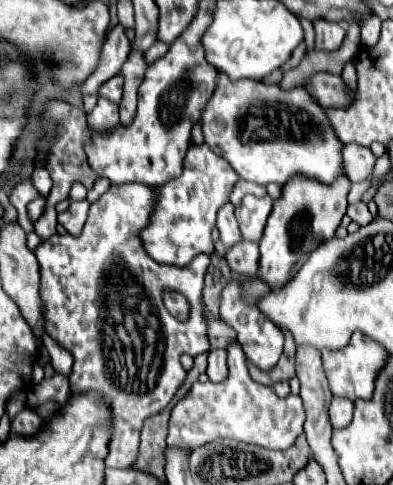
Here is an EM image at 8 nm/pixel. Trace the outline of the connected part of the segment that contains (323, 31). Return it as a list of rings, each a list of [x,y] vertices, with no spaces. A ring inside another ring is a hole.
[[[320,19],[314,21],[314,29],[316,29],[316,49],[334,51],[342,45],[346,37],[346,29],[342,27],[342,23],[328,23]]]

